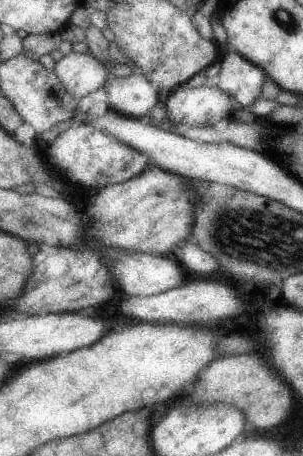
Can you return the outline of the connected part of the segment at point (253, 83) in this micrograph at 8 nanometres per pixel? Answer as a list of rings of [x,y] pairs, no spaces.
[[[224,52],[219,60],[218,87],[229,94],[239,107],[251,107],[260,98],[267,76],[244,57],[235,52]]]

